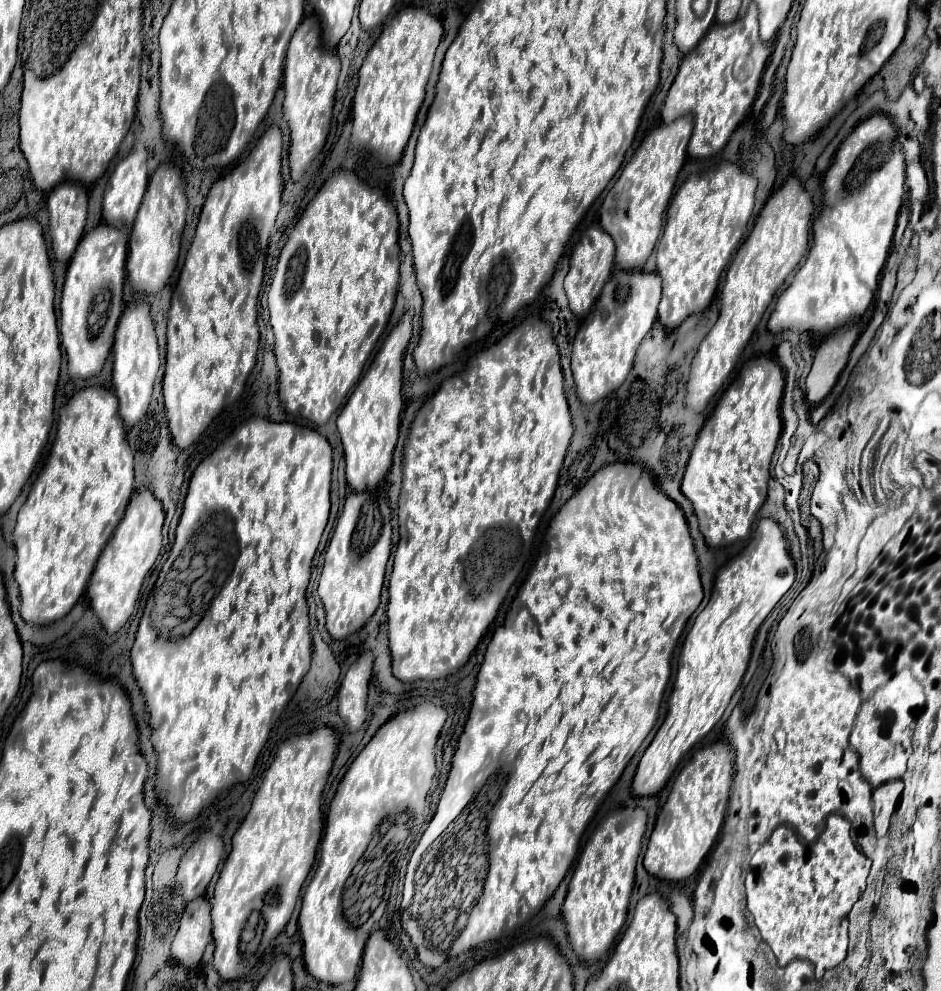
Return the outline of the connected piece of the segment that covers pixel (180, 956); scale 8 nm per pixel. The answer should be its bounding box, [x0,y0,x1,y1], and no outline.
[172,898,212,968]

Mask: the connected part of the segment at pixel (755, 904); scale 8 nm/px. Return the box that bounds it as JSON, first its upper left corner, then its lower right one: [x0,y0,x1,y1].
[746,814,870,972]

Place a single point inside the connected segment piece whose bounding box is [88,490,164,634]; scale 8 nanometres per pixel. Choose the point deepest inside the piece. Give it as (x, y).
(116, 581)

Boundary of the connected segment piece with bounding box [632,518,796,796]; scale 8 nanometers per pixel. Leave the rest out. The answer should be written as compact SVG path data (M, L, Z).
M768 518L760 520L754 538L744 552L716 574L710 602L702 614L696 616L692 630L684 638L666 720L640 758L632 780L632 790L638 796L658 794L672 776L680 758L722 718L746 672L756 630L772 612L776 602L788 592L794 576L794 560L780 526Z

